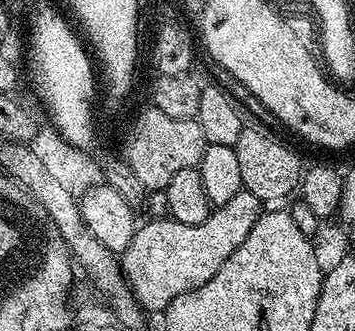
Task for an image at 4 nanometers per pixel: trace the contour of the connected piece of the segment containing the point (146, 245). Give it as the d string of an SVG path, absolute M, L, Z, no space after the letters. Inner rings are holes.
M241 189L226 205L212 210L202 225L182 225L170 217L152 217L149 223L141 222L130 245L119 256L120 270L136 302L145 312L162 313L174 297L198 289L198 285L206 285L206 281L226 265L230 253L246 241L261 214L262 201L254 197L254 193Z

